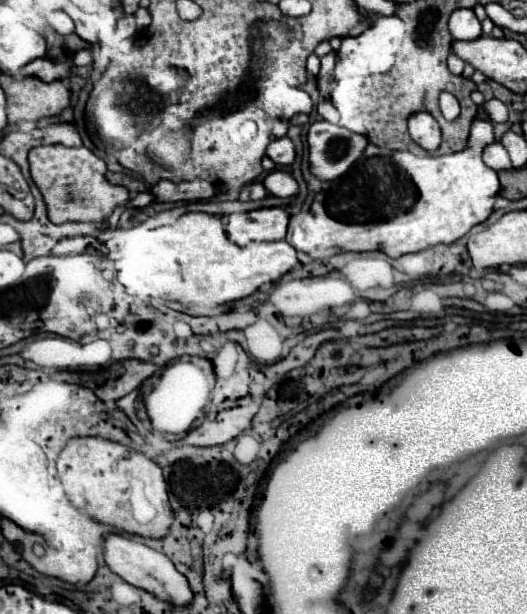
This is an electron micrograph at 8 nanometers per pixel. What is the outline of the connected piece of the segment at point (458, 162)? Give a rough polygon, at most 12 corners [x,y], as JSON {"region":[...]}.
{"region":[[367,144],[309,212],[297,250],[453,244],[493,212],[497,172],[465,150]]}

